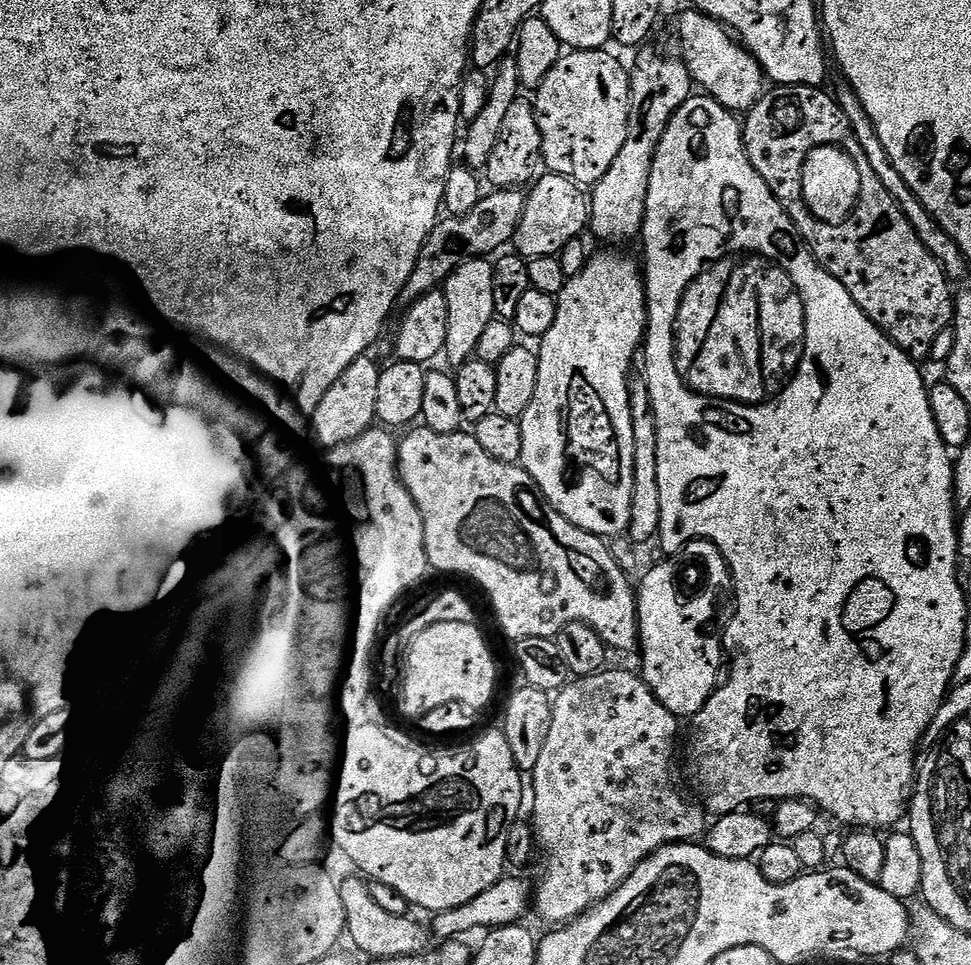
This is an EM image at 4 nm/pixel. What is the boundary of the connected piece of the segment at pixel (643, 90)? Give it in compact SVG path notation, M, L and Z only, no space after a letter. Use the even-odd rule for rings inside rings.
M645 47L639 53L636 60L636 69L630 72L630 83L632 85L632 105L630 106L630 118L626 130L626 142L614 158L614 166L606 170L606 174L595 184L590 192L590 232L593 232L600 240L605 240L605 245L620 246L623 240L632 240L641 235L644 227L644 211L646 210L646 198L650 186L650 170L658 150L658 142L662 142L662 134L667 130L669 122L674 114L681 108L688 97L693 95L694 81L688 73L688 67L683 59L671 60L668 56L659 56L654 49Z

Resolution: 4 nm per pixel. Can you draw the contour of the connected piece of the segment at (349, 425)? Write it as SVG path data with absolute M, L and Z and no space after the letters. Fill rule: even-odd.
M368 354L360 356L345 370L342 378L338 378L338 382L330 386L326 398L310 418L310 428L316 431L316 440L321 444L321 449L336 448L339 444L350 442L377 423L382 364L370 357Z

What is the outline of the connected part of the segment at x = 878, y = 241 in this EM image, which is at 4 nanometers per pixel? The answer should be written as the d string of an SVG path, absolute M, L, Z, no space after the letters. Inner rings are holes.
M805 84L769 87L759 102L743 117L746 154L754 170L762 174L766 186L770 186L780 205L790 214L802 234L804 243L812 249L813 256L828 271L829 276L833 276L836 283L844 287L850 298L854 298L857 306L870 318L870 322L880 327L881 332L889 336L907 356L917 362L923 362L924 359L927 361L932 355L934 338L938 338L938 334L942 334L942 330L946 330L953 323L953 285L942 266L930 254L930 250L922 246L914 226L910 226L906 214L902 214L890 190L886 190L886 186L878 182L878 174L874 174L873 168L870 167L866 153L858 144L858 138L852 132L846 114L842 114L835 95L831 91L824 91L823 87L811 88ZM820 150L836 150L844 154L856 168L856 174L862 176L862 180L858 180L860 208L852 220L814 220L800 202L798 180L802 156Z

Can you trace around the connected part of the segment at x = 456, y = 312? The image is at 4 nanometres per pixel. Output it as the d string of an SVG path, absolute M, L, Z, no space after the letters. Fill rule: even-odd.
M469 258L458 265L454 274L444 281L442 291L450 306L450 326L446 334L444 352L459 366L476 356L478 338L496 315L496 270L493 261L488 258Z

